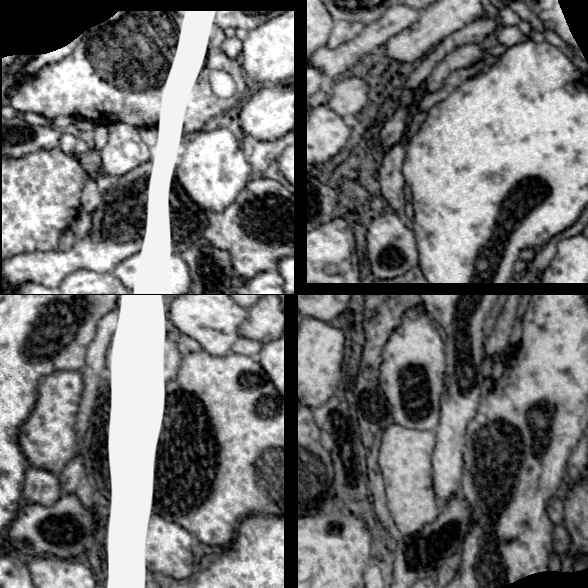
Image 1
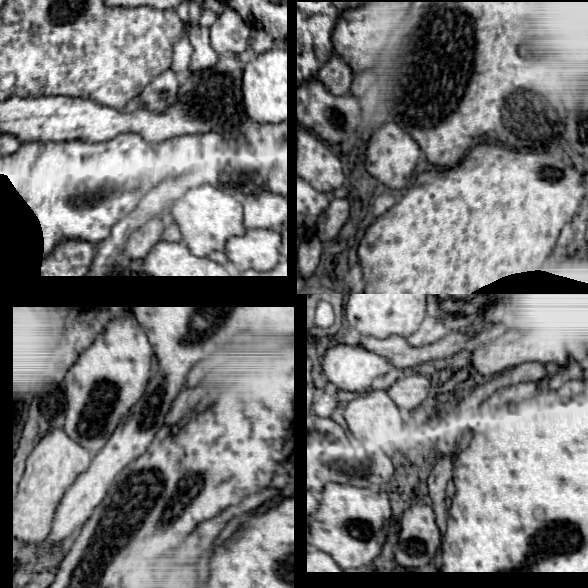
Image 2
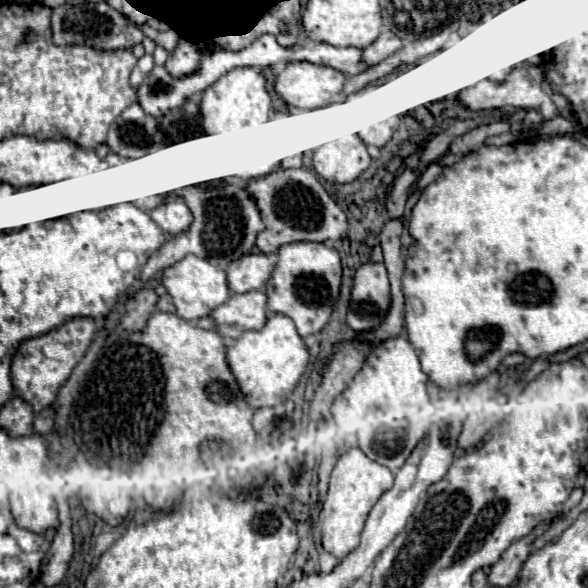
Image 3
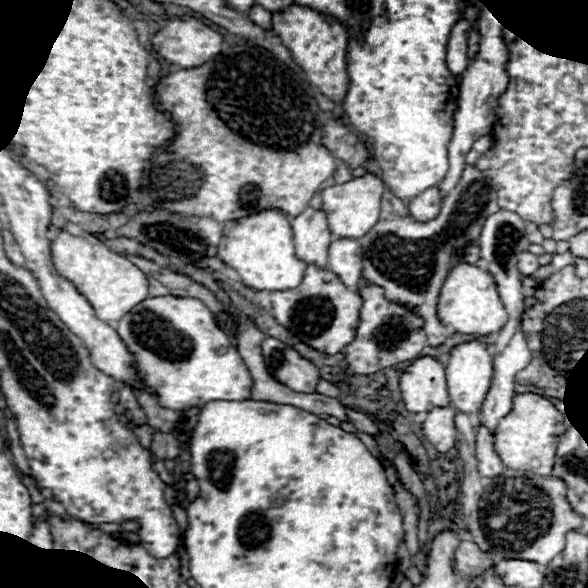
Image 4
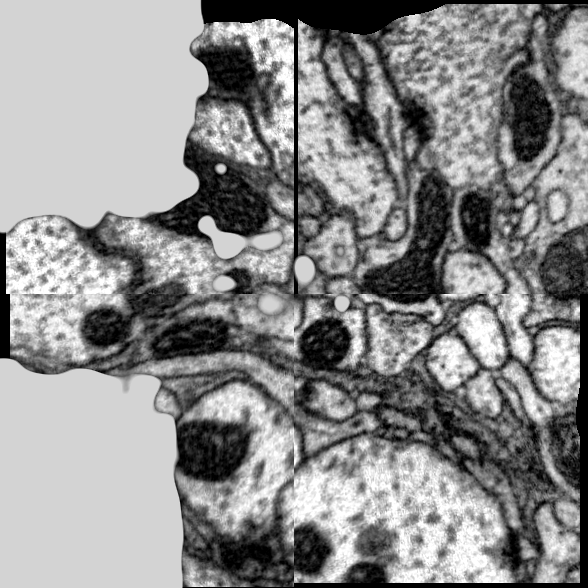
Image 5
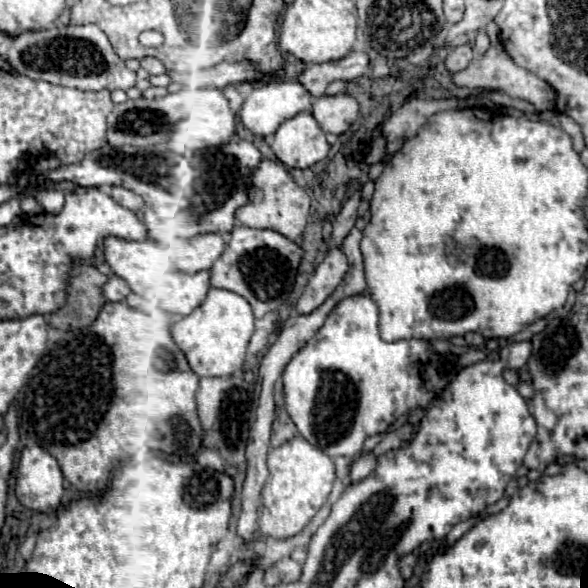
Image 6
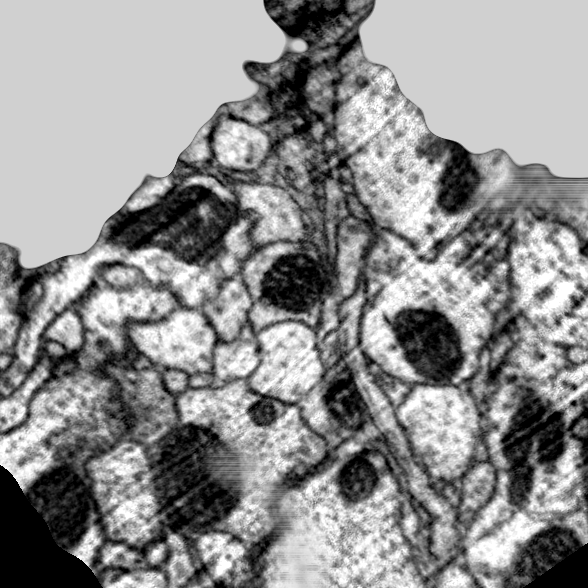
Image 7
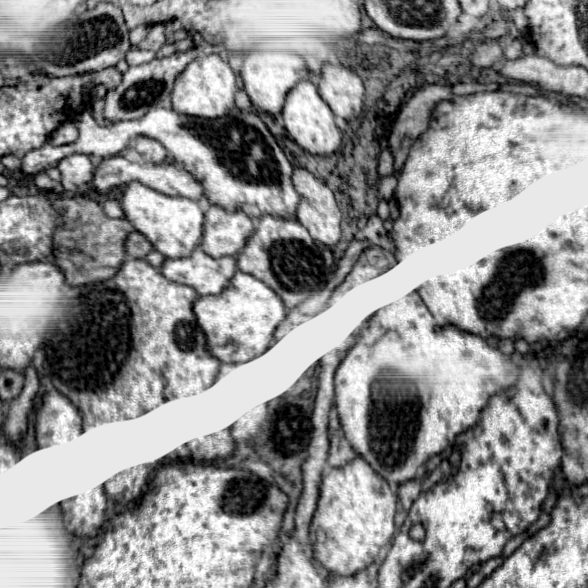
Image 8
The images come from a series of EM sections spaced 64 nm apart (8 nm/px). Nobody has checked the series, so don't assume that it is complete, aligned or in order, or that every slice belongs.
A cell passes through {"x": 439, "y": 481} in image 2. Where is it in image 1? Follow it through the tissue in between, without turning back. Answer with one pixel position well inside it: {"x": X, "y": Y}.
{"x": 391, "y": 177}

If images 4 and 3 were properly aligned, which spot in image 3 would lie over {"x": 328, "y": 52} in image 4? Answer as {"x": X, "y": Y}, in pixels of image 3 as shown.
{"x": 49, "y": 351}

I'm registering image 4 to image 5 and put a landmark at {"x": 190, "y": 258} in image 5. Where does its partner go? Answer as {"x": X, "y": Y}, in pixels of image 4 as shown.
{"x": 222, "y": 150}

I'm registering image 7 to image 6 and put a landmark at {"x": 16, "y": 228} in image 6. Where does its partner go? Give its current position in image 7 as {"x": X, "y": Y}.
{"x": 57, "y": 375}

